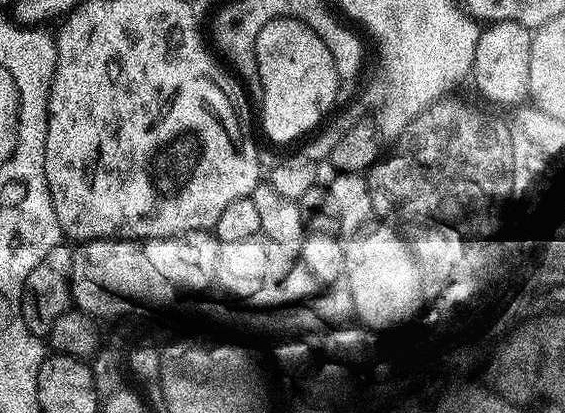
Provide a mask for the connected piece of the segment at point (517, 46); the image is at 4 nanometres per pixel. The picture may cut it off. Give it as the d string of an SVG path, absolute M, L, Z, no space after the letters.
M494 22L481 29L470 78L476 81L484 97L500 106L516 106L528 98L531 43L532 30L522 24Z

